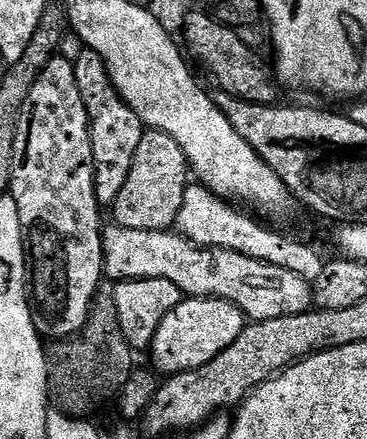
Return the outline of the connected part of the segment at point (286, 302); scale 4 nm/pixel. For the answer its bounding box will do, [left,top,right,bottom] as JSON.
[103,224,314,322]

